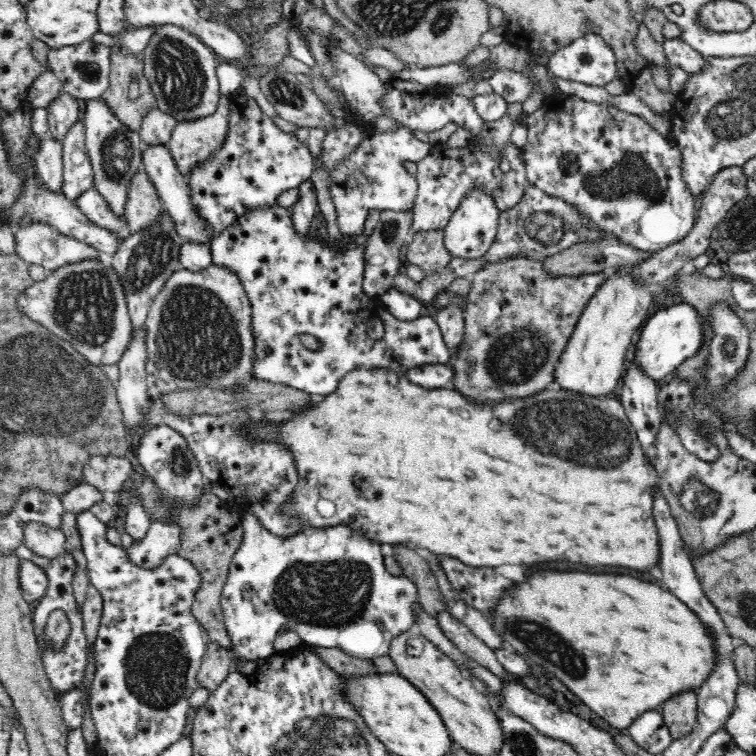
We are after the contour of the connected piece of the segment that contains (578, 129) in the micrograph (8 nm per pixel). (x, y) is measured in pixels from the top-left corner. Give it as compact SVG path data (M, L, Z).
M551 94L544 99L544 106L528 114L522 124L528 130L527 143L522 149L532 185L578 207L596 229L612 233L649 257L679 243L692 232L698 202L683 184L680 149L645 118L614 105Z

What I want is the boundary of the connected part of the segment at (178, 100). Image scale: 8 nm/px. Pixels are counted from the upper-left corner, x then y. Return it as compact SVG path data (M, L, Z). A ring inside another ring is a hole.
M163 24L152 36L144 52L144 76L150 83L156 97L155 108L176 119L176 122L198 120L214 114L223 92L216 76L219 59L210 47L202 43L196 35L174 24Z

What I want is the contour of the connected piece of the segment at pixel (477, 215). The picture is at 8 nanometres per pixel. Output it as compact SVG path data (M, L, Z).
M472 190L458 206L448 225L443 230L444 247L452 260L472 261L482 259L492 247L499 224L499 212L488 194Z

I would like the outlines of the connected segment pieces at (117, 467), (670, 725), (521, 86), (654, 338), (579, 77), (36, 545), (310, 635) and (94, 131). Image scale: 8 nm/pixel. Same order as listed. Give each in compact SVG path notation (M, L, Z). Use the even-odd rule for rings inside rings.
M92 456L84 464L82 475L84 482L104 493L115 495L119 488L129 482L133 470L130 460L117 456Z
M684 692L674 700L662 704L660 714L670 732L672 741L686 738L697 724L697 697L695 692Z
M496 69L494 74L488 78L495 93L502 96L506 103L524 102L525 98L532 92L532 84L524 73L508 69Z
M686 302L664 308L658 305L641 330L642 335L635 348L635 362L658 384L672 377L676 368L696 355L704 339L702 317L697 308Z
M586 33L584 36L568 44L568 46L553 52L548 57L549 62L546 68L560 79L579 82L585 85L604 87L610 80L614 80L617 75L614 51L612 51L610 45L606 44L606 41L596 33Z
M28 523L24 526L23 537L26 547L44 559L58 559L73 548L67 543L67 536L60 528L42 523Z
M247 515L244 523L243 543L234 553L230 568L228 568L228 578L224 582L222 596L220 598L221 609L224 615L224 622L231 638L233 647L231 657L233 658L236 671L236 660L259 660L270 657L276 650L273 648L274 641L284 631L294 631L298 633L300 640L316 647L339 648L350 656L373 660L374 657L386 656L391 647L391 642L403 632L415 630L415 606L418 605L419 596L417 586L404 576L392 576L387 571L384 564L385 556L382 555L381 543L368 538L363 532L356 532L354 528L336 524L336 526L304 526L300 532L292 536L276 536L270 534L258 519Z
M102 99L85 101L83 112L85 126L84 146L92 165L93 188L104 198L111 214L125 222L126 204L128 204L128 188L132 184L132 177L143 172L143 149L145 148L138 131L130 131L120 123L106 107Z

